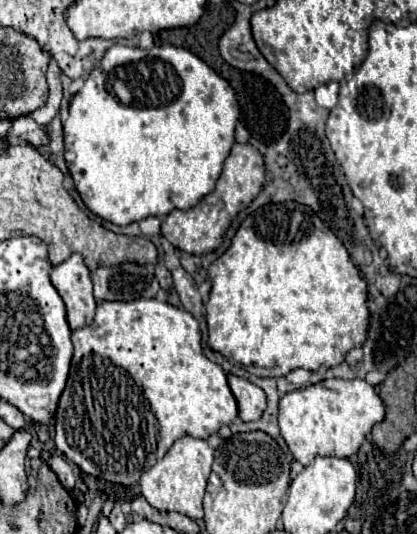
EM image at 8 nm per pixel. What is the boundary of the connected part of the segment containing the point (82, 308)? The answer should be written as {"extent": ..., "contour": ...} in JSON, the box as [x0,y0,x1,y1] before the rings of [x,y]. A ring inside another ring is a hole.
{"extent":[51,253,95,329],"contour":[[[79,253],[51,269],[51,283],[61,295],[71,329],[87,327],[95,317],[95,297],[89,269]]]}

